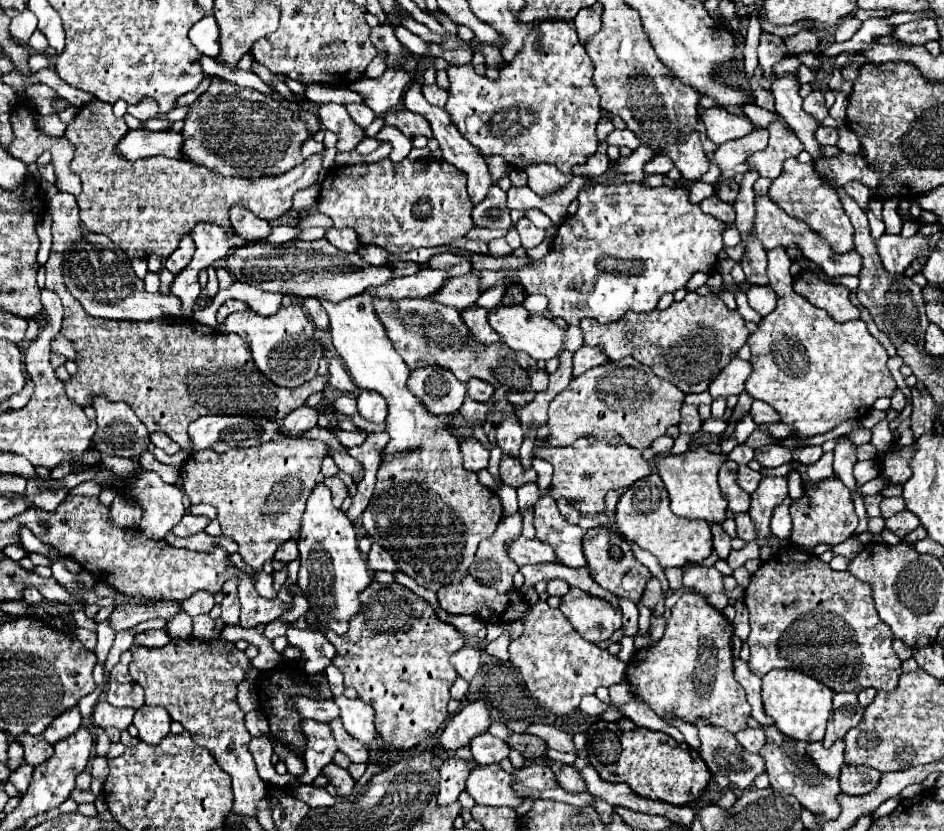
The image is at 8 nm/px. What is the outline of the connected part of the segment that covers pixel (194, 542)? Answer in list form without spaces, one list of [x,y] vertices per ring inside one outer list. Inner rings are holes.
[[[197,532],[195,536],[189,538],[177,538],[175,534],[167,534],[167,542],[171,546],[179,546],[179,548],[189,548],[189,550],[197,550],[197,552],[209,552],[213,550],[213,546],[219,546],[219,540],[209,536],[207,532]]]

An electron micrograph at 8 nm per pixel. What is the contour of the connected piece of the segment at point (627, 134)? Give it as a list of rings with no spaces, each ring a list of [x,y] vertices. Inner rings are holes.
[[[615,128],[613,132],[609,132],[609,136],[605,138],[607,144],[615,144],[615,146],[629,146],[631,150],[641,146],[641,140],[631,132],[631,130],[619,130]]]

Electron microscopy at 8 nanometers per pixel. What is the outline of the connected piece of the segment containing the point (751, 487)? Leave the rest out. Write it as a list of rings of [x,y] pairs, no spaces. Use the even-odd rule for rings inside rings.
[[[739,466],[739,472],[737,472],[737,484],[747,492],[747,494],[753,494],[761,482],[761,472],[755,472],[751,470],[749,466]]]

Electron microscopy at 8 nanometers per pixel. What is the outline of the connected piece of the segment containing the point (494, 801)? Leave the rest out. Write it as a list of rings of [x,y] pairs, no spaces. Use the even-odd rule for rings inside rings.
[[[477,766],[467,778],[467,792],[477,804],[517,808],[525,798],[513,790],[513,776],[497,766]]]

